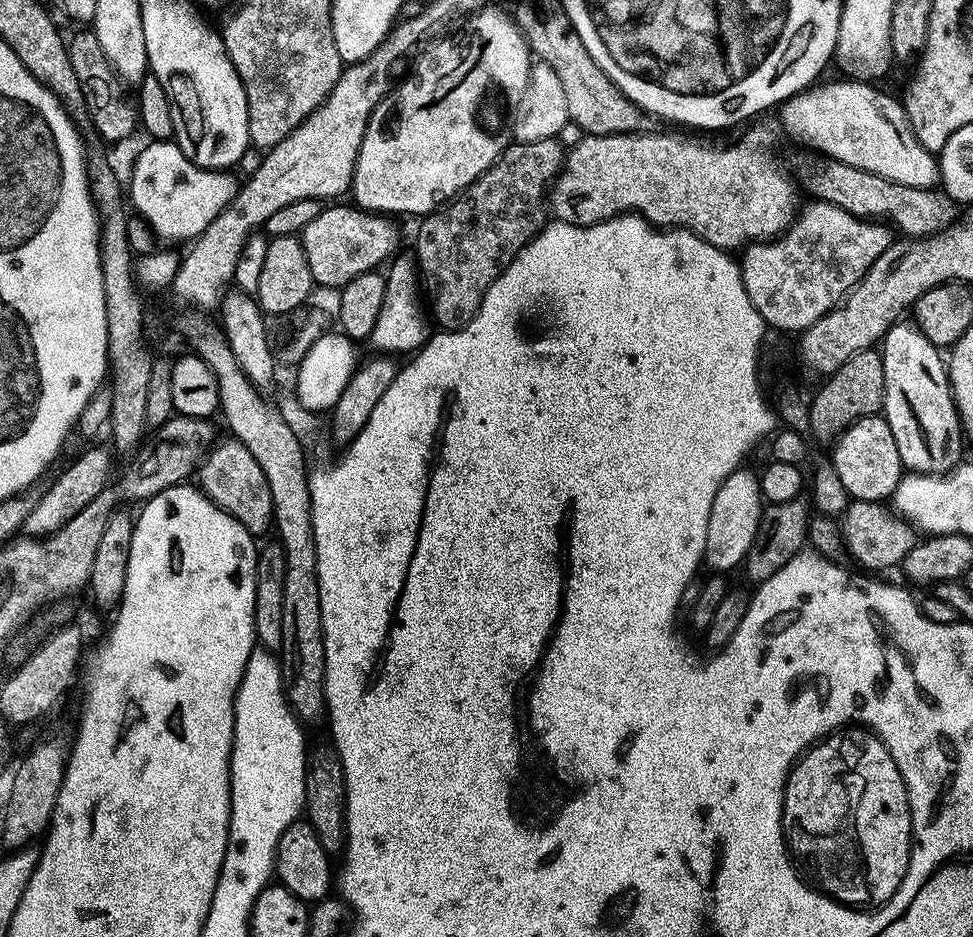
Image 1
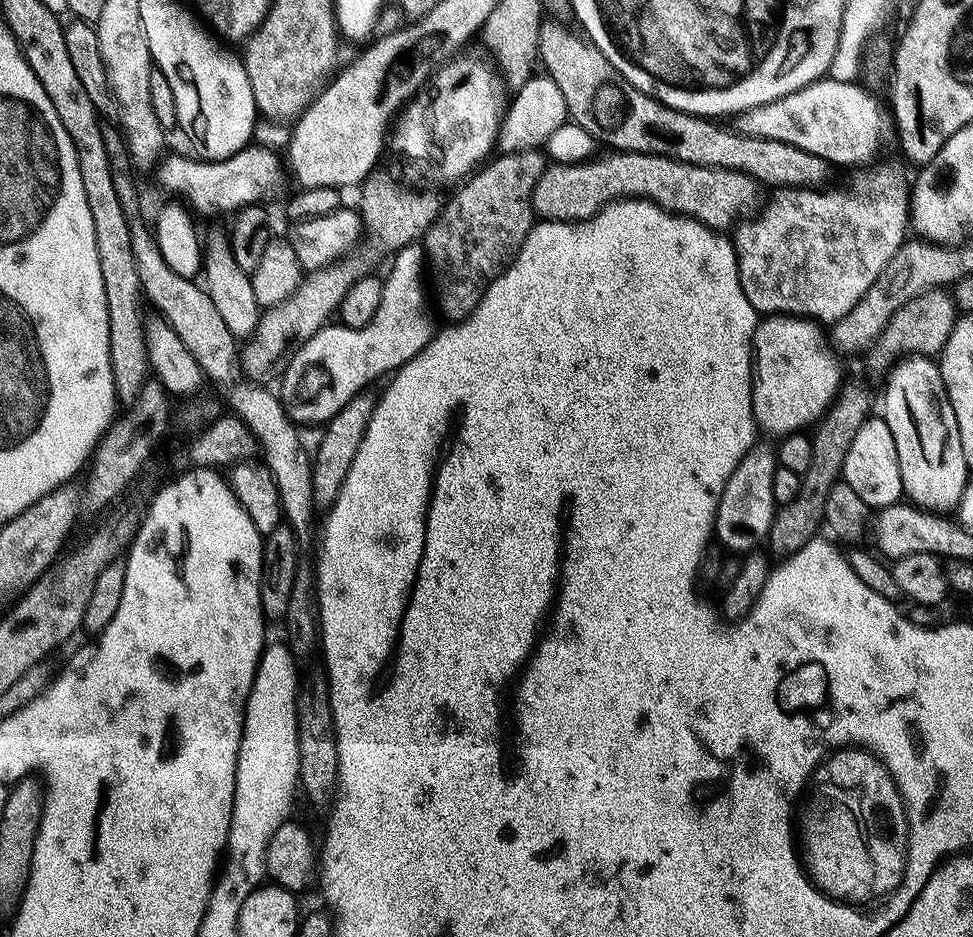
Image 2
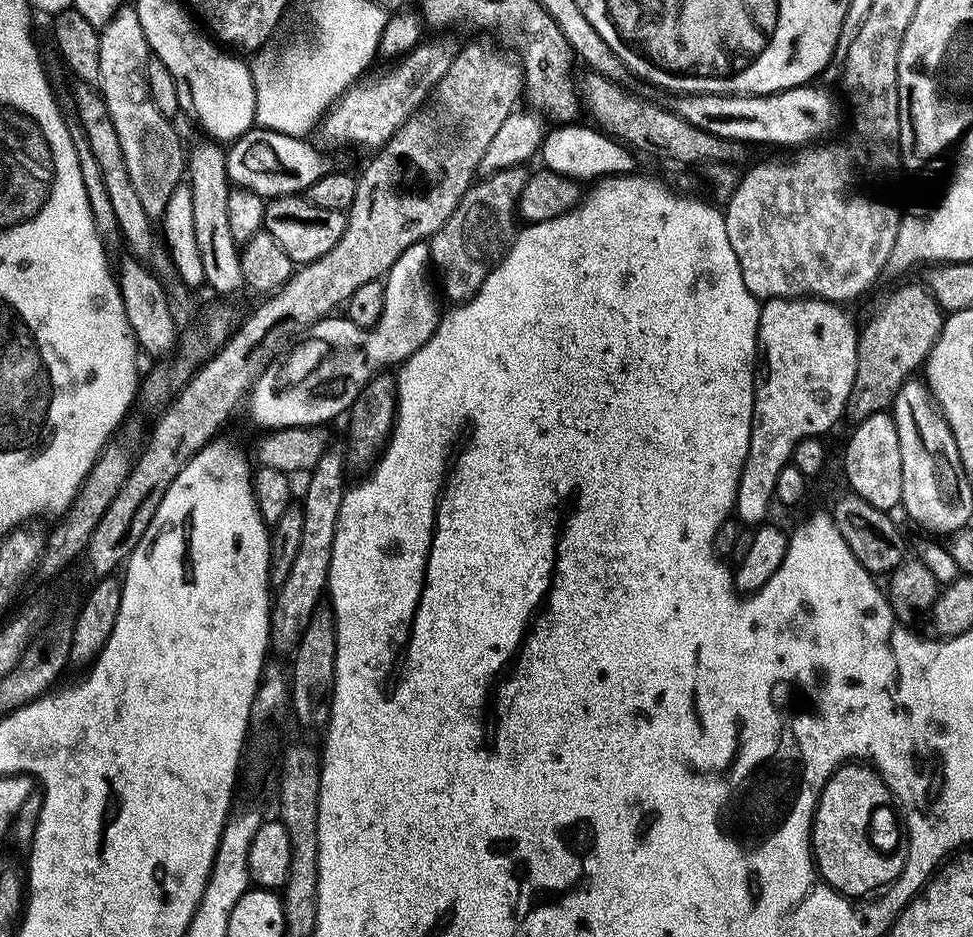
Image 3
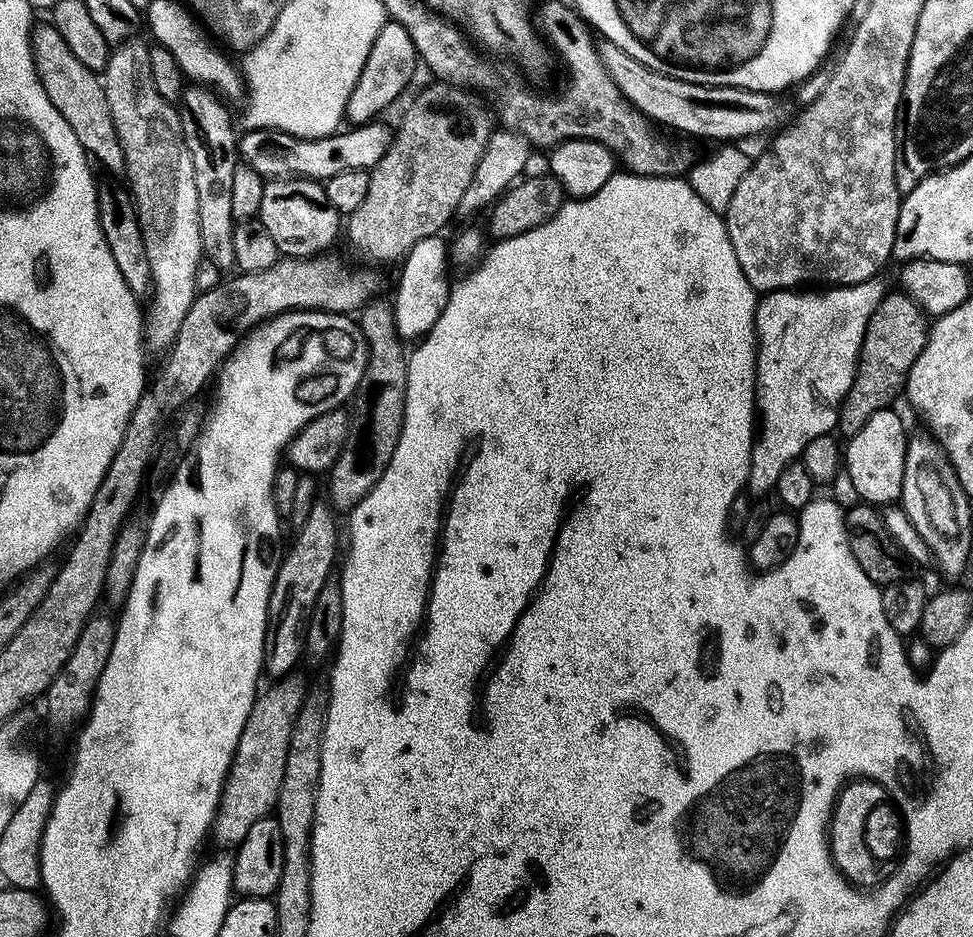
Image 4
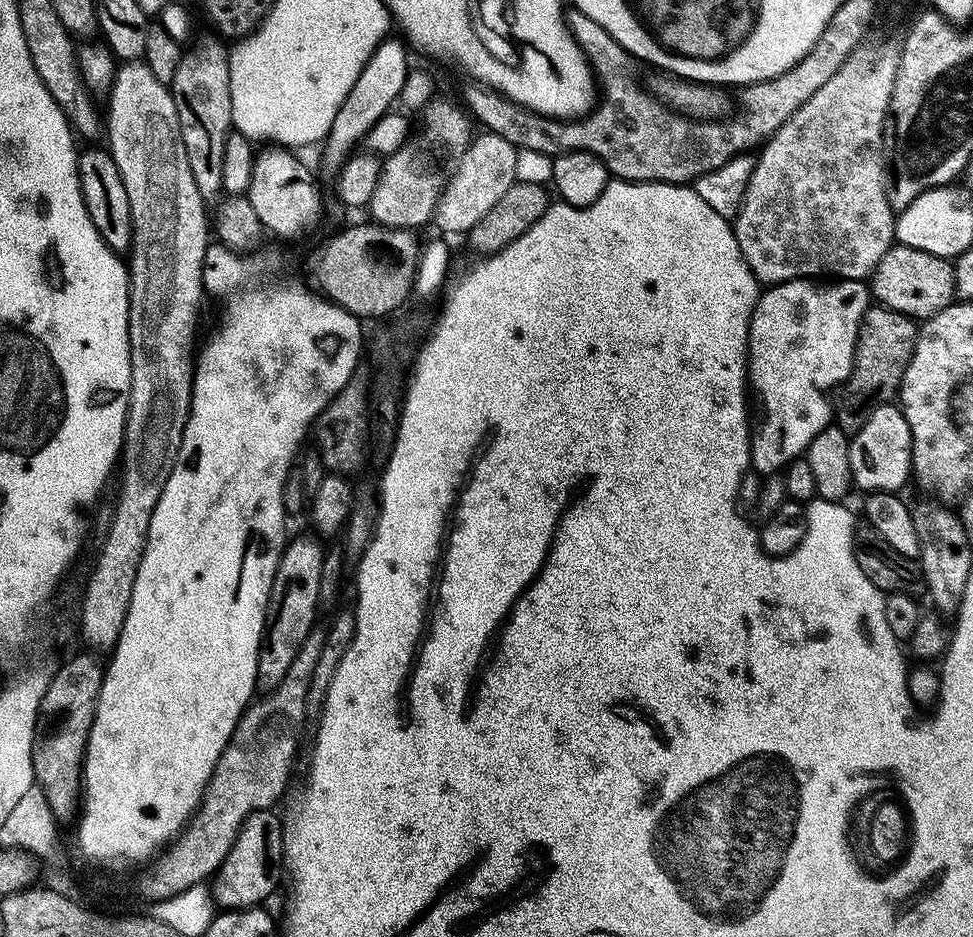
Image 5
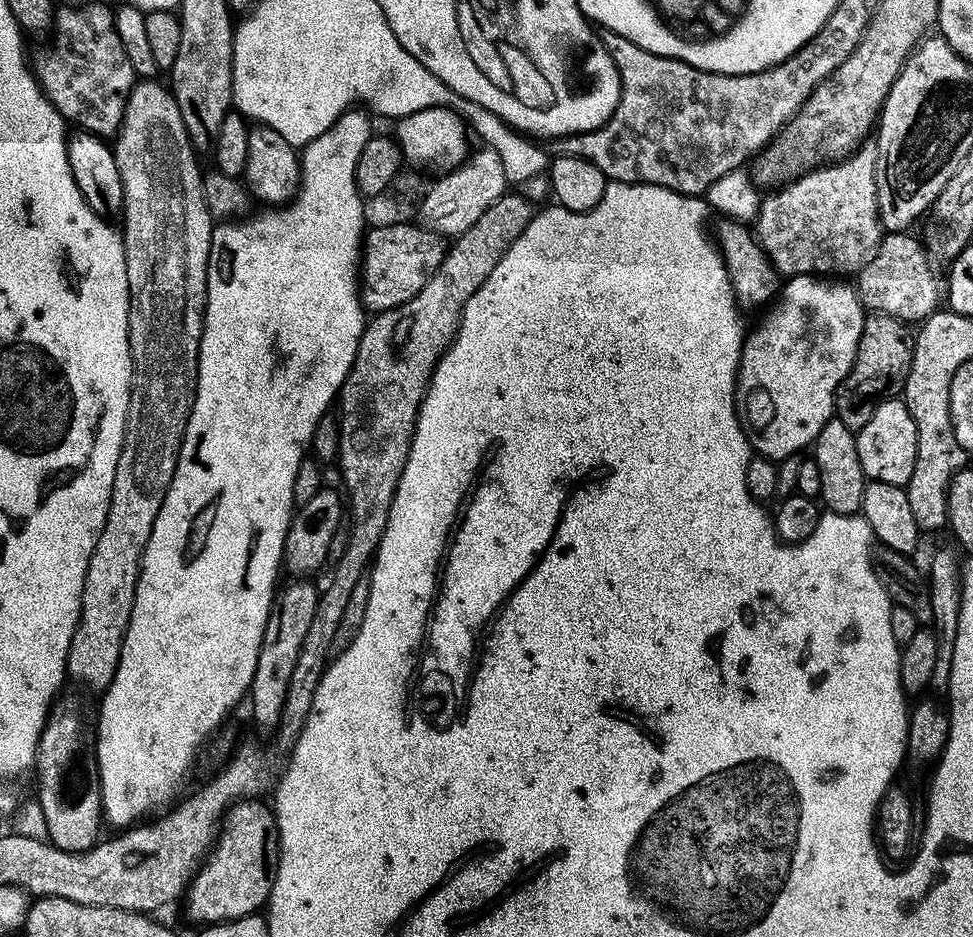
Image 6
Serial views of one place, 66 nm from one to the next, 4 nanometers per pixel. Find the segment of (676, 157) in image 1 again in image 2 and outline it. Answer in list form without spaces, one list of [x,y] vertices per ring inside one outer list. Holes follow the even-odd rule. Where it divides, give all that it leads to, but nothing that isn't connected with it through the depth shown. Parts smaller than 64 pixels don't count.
[[[612,150],[607,154],[601,160],[591,158],[578,164],[549,163],[533,187],[533,213],[544,222],[575,222],[589,220],[614,200],[639,198],[650,200],[667,212],[702,221],[713,230],[728,230],[732,228],[728,220],[735,225],[757,207],[757,181],[741,172],[694,166],[669,156],[641,152]]]

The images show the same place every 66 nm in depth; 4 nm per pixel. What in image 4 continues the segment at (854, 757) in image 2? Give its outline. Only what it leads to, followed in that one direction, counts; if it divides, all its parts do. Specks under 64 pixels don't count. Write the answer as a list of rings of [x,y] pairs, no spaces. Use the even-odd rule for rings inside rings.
[[[857,778],[847,784],[836,797],[836,807],[832,810],[832,822],[828,825],[828,847],[832,862],[849,884],[861,889],[871,890],[881,883],[881,865],[871,856],[867,848],[867,815],[879,804],[885,803],[886,793],[881,784],[873,780]]]

